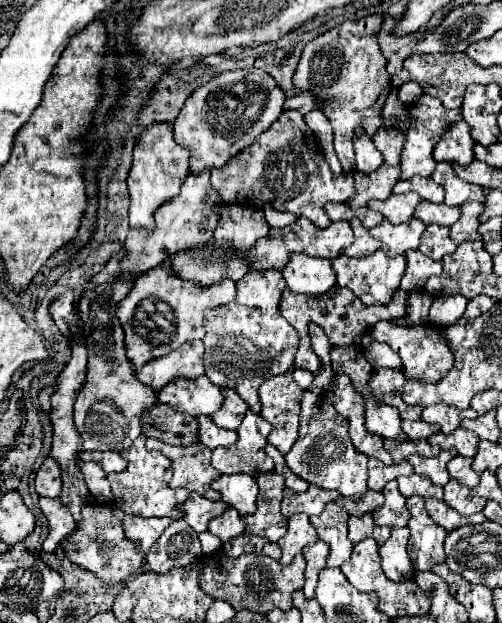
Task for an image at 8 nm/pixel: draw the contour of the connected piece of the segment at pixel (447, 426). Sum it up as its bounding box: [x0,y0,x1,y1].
[422,405,478,433]

